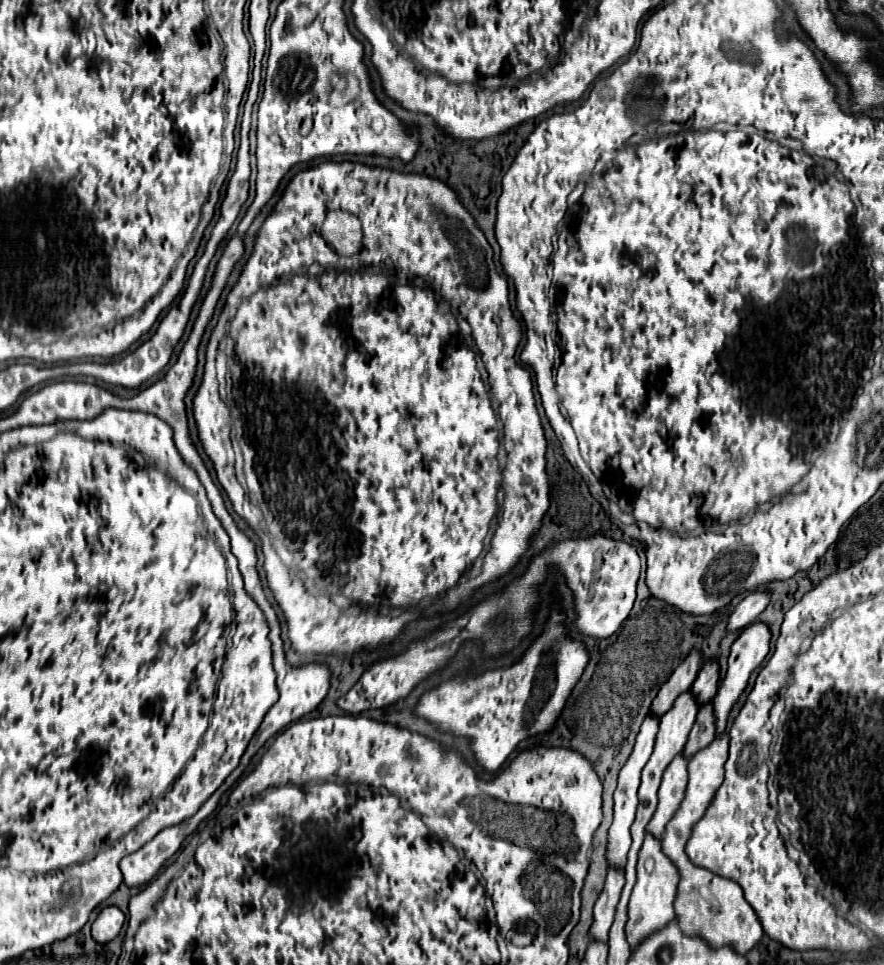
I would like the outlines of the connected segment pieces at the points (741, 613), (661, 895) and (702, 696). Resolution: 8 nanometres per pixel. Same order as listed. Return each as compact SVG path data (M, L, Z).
M757 590L753 594L745 596L739 602L739 606L735 608L735 612L731 614L727 630L743 630L751 622L755 622L757 616L767 608L769 600L771 600L771 592L763 592L763 590Z
M645 834L645 842L639 850L639 862L637 862L637 884L631 892L629 920L625 926L625 934L631 948L635 948L645 936L653 934L655 930L663 928L669 920L675 918L673 902L675 902L677 886L679 886L679 870L661 850L661 840L655 838L653 834Z
M715 658L705 660L693 686L691 692L695 694L699 704L705 704L709 700L713 700L713 696L717 694L717 684L719 684L719 662Z

